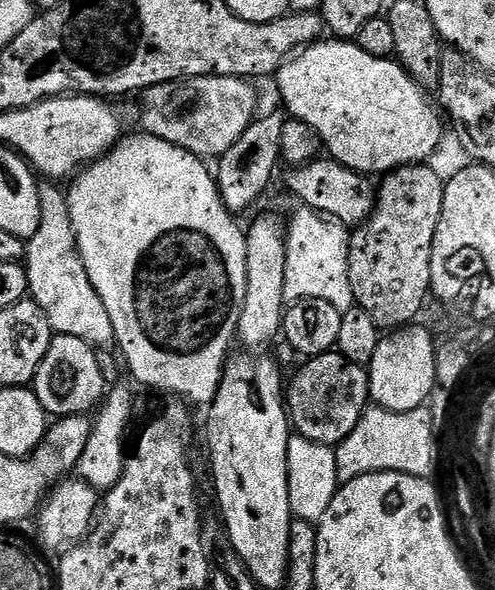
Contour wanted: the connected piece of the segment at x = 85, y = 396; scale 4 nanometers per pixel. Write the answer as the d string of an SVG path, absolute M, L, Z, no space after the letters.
M64 334L52 337L51 347L35 374L35 395L51 416L83 416L86 410L102 403L105 398L105 383L101 368L97 368L95 350L85 340L77 340Z

